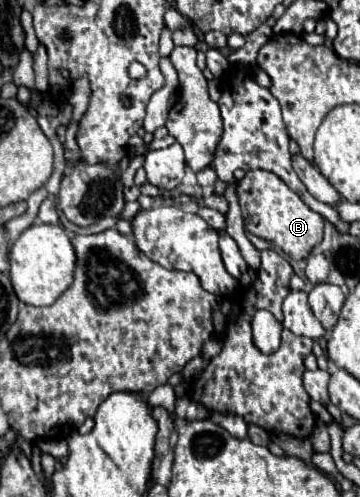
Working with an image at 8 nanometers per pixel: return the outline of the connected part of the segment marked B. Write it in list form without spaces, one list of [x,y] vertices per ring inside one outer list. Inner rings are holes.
[[[264,169],[246,171],[246,175],[236,183],[238,203],[244,217],[244,227],[256,237],[262,237],[290,255],[294,261],[306,259],[314,245],[322,241],[324,219],[312,211],[280,177]]]

